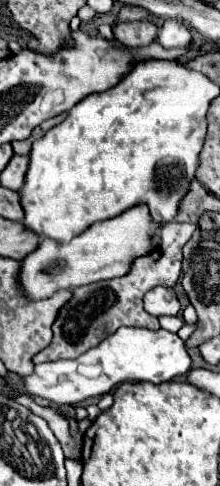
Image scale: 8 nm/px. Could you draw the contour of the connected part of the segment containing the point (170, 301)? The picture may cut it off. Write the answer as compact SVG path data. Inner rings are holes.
M153 287L145 295L145 311L161 317L161 315L177 315L179 313L179 301L175 297L175 291L169 287Z

